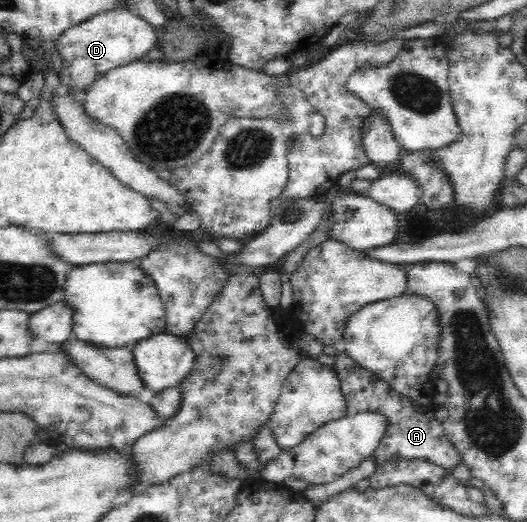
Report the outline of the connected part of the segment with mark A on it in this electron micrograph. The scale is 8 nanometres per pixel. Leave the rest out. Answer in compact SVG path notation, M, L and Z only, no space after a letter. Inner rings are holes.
M343 348L339 349L334 358L333 370L341 381L341 391L348 404L348 416L354 416L362 411L378 411L387 417L386 435L380 440L374 453L378 465L390 459L427 459L451 471L458 463L463 463L456 448L446 439L443 423L434 418L432 409L415 404L408 397L393 391L388 382L352 361Z

